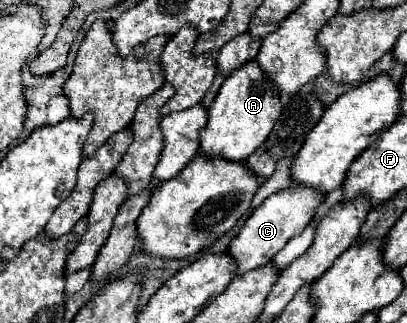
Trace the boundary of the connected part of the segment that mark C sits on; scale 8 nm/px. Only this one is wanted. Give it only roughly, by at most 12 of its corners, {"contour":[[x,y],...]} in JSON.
{"contour":[[290,185],[230,243],[238,275],[266,265],[326,199]]}

